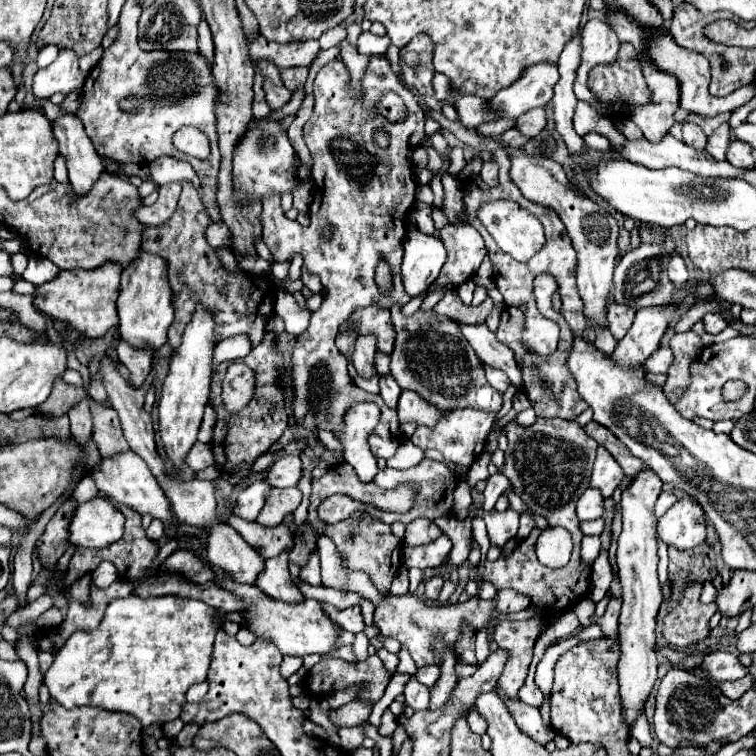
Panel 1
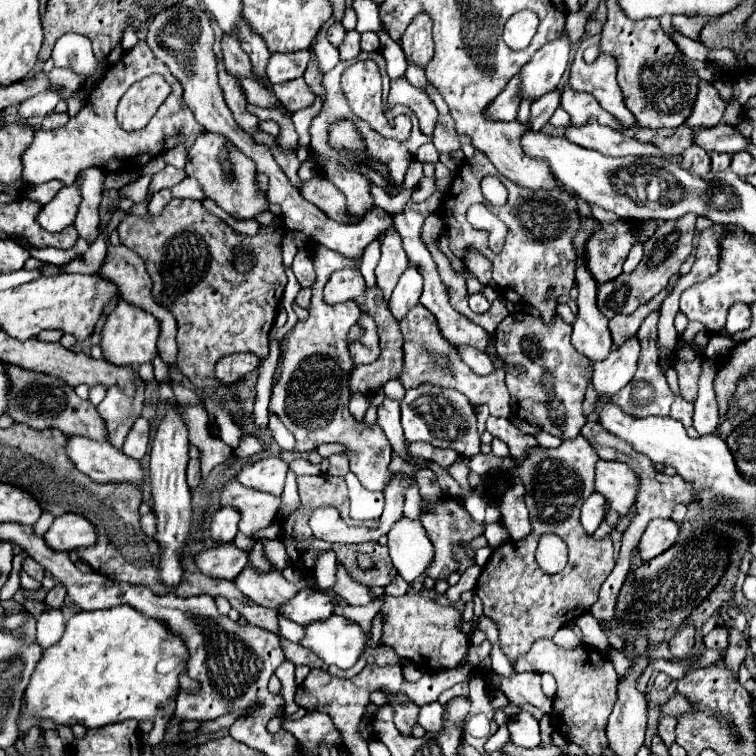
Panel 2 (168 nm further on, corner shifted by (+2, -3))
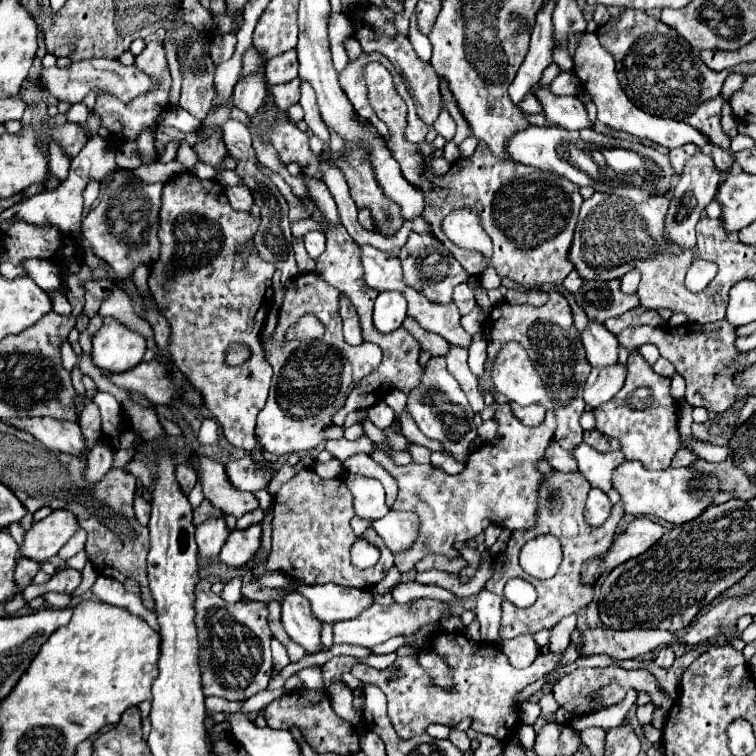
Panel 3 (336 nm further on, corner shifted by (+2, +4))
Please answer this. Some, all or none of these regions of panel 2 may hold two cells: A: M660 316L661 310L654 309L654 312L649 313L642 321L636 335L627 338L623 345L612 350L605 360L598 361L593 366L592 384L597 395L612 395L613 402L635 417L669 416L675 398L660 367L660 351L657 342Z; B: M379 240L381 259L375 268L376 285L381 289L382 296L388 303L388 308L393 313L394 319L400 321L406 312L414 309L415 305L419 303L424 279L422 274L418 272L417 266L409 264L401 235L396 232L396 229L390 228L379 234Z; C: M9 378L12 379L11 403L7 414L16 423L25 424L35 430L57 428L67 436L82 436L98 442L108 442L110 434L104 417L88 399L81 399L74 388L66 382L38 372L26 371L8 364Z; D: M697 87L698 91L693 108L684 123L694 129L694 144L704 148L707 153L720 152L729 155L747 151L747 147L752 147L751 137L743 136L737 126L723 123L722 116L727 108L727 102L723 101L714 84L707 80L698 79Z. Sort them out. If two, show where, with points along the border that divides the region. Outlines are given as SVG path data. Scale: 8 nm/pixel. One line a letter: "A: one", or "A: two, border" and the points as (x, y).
A: two, border (636, 334), (640, 343), (639, 360), (636, 369), (632, 378), (612, 395)
B: two, border (410, 265), (397, 278), (389, 297), (389, 302)
C: one
D: two, border (722, 122), (717, 125), (709, 127), (700, 126), (694, 129)

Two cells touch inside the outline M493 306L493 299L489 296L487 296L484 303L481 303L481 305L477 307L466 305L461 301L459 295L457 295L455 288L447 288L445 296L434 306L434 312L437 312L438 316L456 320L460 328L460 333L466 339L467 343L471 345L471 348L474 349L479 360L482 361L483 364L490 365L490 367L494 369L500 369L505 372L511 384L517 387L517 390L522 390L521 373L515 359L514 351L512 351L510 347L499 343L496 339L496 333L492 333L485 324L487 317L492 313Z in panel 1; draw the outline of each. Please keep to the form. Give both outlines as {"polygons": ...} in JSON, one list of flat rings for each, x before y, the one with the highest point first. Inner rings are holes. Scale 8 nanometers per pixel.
{"polygons":[[[447,288,445,296,434,306,434,312,437,312,438,316,460,321,466,325,479,325,485,324,493,306,493,299,489,296,477,307,466,305,457,295,455,288]],[[460,321,456,322,459,325,460,333,474,349,479,360,483,364,505,372,511,384,517,387,517,390,522,390,521,373,514,351,499,343,496,333,492,333,486,324,466,325]]]}

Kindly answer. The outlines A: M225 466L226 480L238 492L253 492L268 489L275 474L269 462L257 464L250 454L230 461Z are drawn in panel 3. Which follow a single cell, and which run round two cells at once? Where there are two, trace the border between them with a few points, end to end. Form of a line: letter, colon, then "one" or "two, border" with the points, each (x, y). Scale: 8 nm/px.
A: one

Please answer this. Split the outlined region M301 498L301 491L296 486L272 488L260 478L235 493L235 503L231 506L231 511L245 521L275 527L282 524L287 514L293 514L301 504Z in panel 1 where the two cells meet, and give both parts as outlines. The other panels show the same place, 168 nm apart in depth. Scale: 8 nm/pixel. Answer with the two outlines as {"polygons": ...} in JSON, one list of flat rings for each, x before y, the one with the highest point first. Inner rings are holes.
{"polygons":[[[263,478,257,479,251,485,243,487,242,491,235,493,235,503,231,506,231,511,245,521,255,521,271,489]],[[297,487,272,488,266,495,265,505,260,509,256,523,266,527,282,524,287,514,293,514,301,504,301,491]]]}

